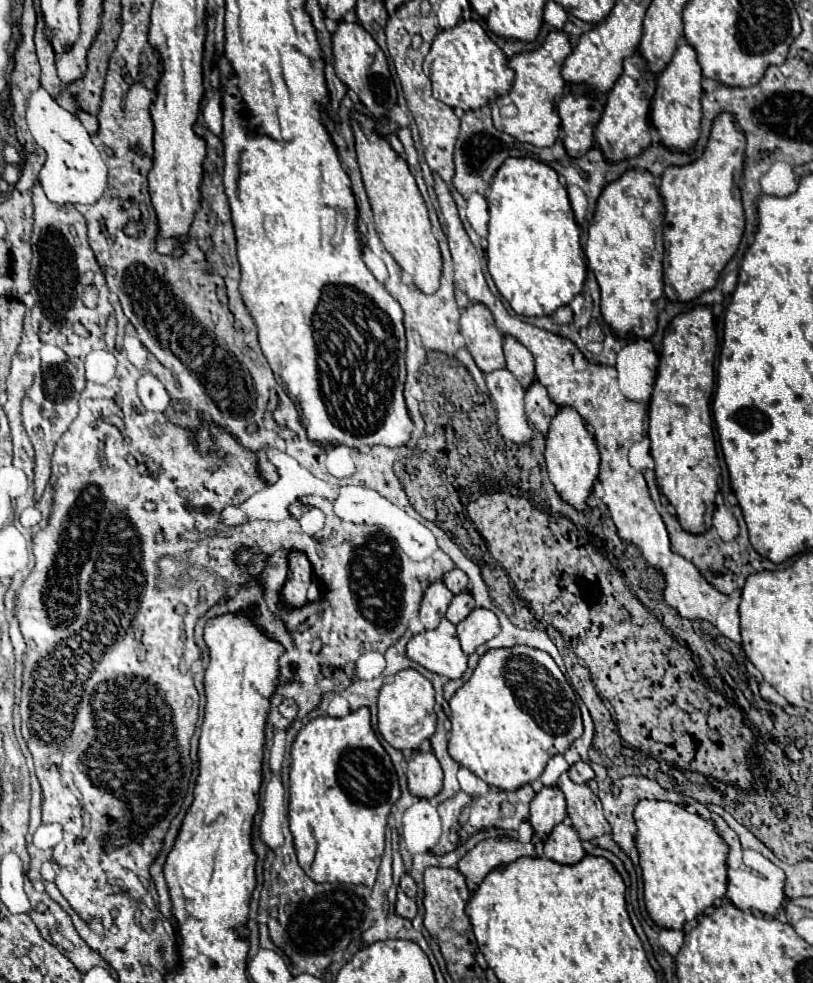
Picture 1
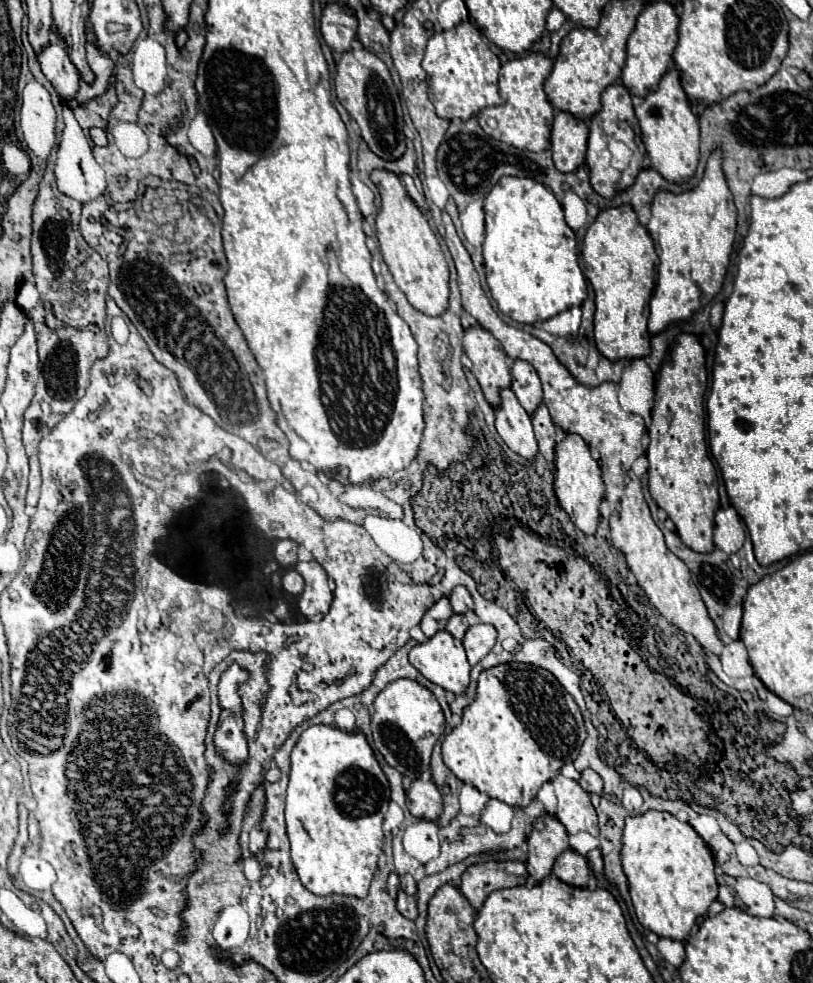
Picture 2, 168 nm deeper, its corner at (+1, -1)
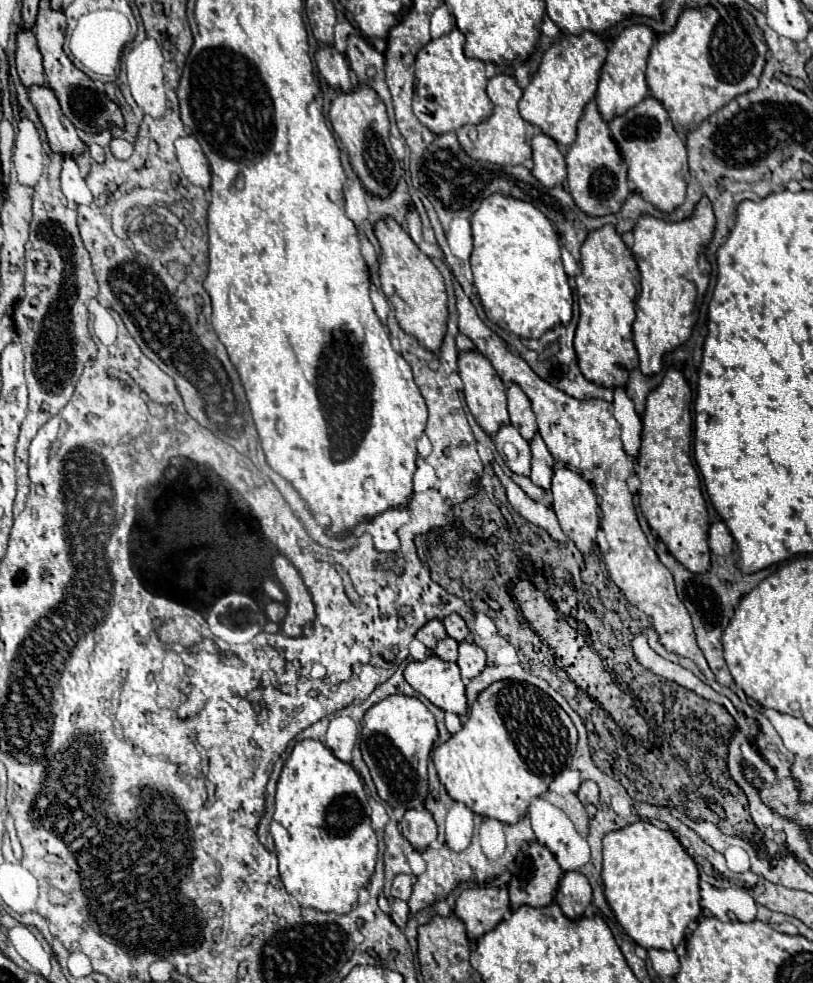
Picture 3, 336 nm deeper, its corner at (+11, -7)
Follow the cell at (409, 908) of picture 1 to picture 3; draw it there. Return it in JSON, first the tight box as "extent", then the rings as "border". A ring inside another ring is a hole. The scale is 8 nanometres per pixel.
{"extent":[390,898,410,932],"border":[[[390,898],[390,908],[392,908],[392,920],[394,924],[404,932],[406,928],[406,922],[408,922],[408,916],[410,916],[410,908],[404,900],[396,900],[396,898]]]}

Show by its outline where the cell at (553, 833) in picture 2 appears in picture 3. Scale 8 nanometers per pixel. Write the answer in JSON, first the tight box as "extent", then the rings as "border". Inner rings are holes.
{"extent":[508,842,562,908],"border":[[[538,842],[526,846],[518,854],[516,870],[508,884],[510,908],[544,908],[552,904],[562,874],[562,868],[556,864],[556,858],[548,852],[548,848]]]}

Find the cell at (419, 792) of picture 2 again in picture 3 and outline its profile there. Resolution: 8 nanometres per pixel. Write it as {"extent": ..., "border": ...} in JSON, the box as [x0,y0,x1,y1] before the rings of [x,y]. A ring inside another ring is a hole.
{"extent":[400,810,436,852],"border":[[[408,810],[400,822],[400,830],[418,852],[424,852],[436,840],[436,822],[428,810]]]}

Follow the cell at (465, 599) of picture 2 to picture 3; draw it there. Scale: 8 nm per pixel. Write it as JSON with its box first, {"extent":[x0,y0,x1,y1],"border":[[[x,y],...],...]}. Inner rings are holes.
{"extent":[444,614,468,642],"border":[[[450,614],[446,620],[444,620],[444,626],[446,626],[446,632],[450,638],[454,638],[456,642],[464,642],[466,636],[468,636],[468,626],[466,622],[458,616],[458,614]]]}

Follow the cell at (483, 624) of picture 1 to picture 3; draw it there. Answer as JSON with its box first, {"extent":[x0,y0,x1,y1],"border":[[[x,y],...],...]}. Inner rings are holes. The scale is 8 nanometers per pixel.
{"extent":[458,642,486,678],"border":[[[472,642],[460,644],[460,656],[458,656],[458,668],[462,672],[462,678],[476,678],[486,666],[486,654],[482,648],[478,648]]]}

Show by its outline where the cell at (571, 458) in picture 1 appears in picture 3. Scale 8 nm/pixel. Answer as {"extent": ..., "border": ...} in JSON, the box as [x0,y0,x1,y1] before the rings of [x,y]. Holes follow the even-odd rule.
{"extent":[552,468,598,554],"border":[[[560,468],[554,472],[552,478],[552,508],[558,516],[560,528],[562,532],[576,544],[576,548],[582,554],[590,554],[592,546],[596,544],[596,532],[598,532],[598,502],[596,502],[596,494],[590,486],[590,482],[586,482],[578,472],[570,470],[570,468]]]}

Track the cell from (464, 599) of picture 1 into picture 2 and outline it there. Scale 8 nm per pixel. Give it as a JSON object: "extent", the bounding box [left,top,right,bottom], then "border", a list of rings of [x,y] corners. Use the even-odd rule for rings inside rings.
{"extent":[446,614,468,638],"border":[[[452,614],[450,622],[446,624],[446,630],[454,636],[454,638],[462,638],[464,632],[468,630],[468,620],[466,620],[466,614]]]}

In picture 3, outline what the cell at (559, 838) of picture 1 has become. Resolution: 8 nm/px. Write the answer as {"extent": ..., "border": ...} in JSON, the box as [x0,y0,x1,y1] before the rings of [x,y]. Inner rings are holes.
{"extent":[556,872,592,920],"border":[[[566,872],[556,890],[556,904],[562,908],[562,912],[572,920],[582,918],[590,902],[592,890],[586,876],[580,872]]]}

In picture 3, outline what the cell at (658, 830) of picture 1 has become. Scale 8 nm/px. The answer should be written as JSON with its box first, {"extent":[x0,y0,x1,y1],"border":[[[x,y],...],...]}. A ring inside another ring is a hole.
{"extent":[602,822,702,950],"border":[[[634,822],[602,840],[604,896],[622,930],[642,948],[674,950],[684,930],[702,912],[698,868],[670,830]]]}

